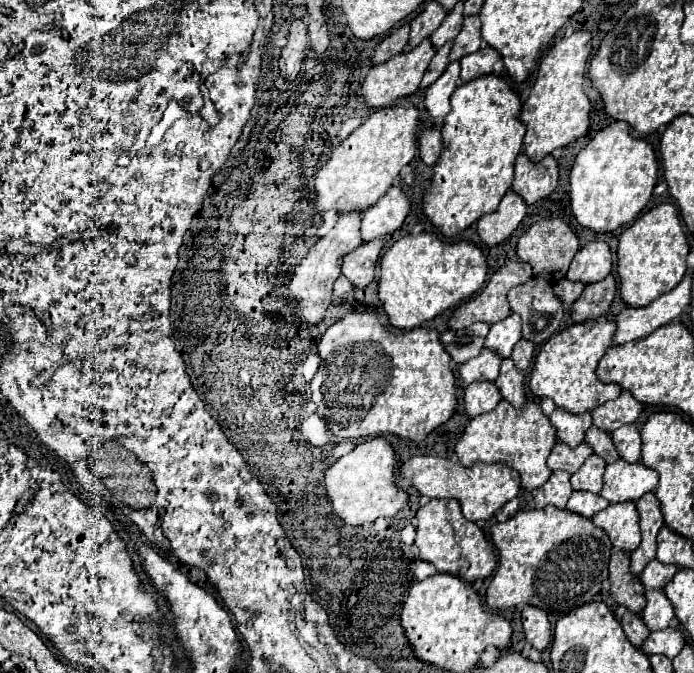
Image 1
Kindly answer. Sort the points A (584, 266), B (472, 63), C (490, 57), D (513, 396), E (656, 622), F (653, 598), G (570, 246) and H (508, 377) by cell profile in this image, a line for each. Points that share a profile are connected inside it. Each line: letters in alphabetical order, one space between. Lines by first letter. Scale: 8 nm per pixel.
A
B C
D H
E F
G

